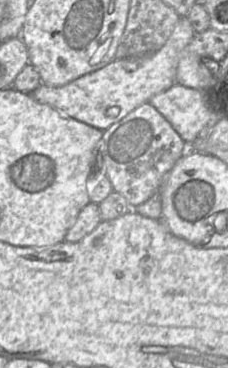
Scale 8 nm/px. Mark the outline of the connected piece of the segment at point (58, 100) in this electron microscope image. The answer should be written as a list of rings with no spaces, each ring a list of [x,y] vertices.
[[[181,16],[164,45],[156,52],[133,58],[115,59],[106,66],[80,76],[60,87],[41,84],[31,96],[67,117],[105,131],[128,113],[176,83],[179,54],[190,43],[195,32],[186,16]]]

